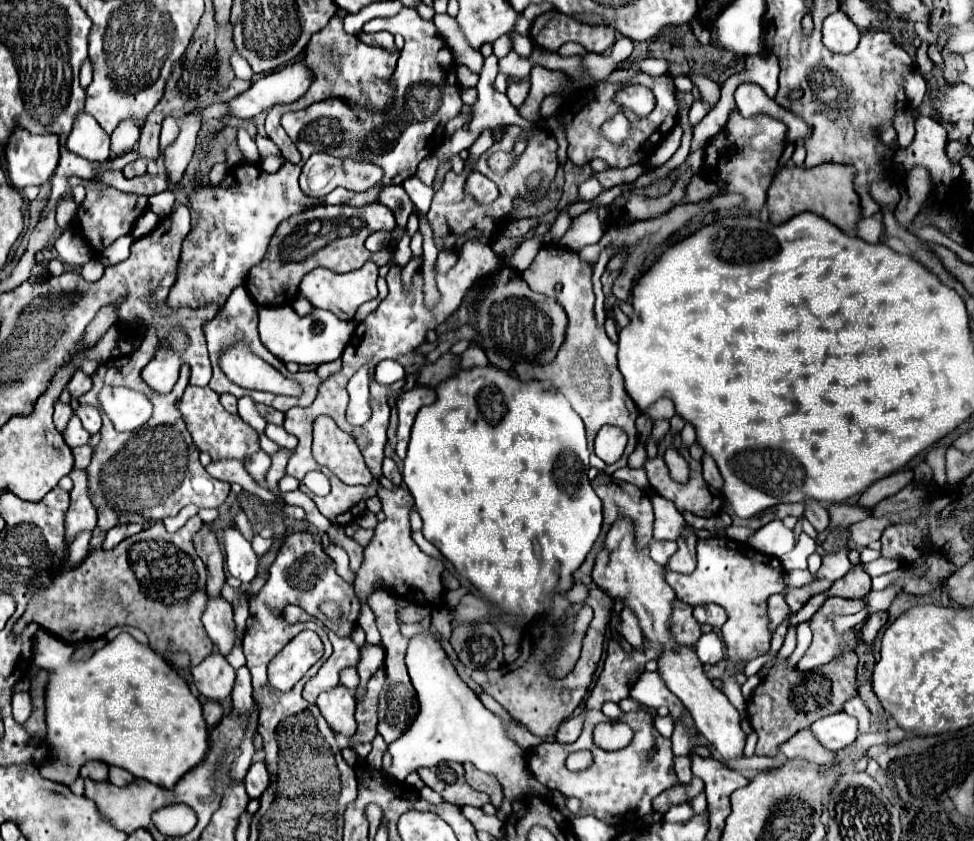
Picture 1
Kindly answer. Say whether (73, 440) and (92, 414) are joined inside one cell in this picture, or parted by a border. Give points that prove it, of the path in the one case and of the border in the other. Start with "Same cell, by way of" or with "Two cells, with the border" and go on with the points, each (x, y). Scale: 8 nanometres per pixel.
Two cells, with the border (74, 415), (77, 415), (81, 419), (83, 428), (85, 428), (85, 430), (89, 432), (90, 436)

